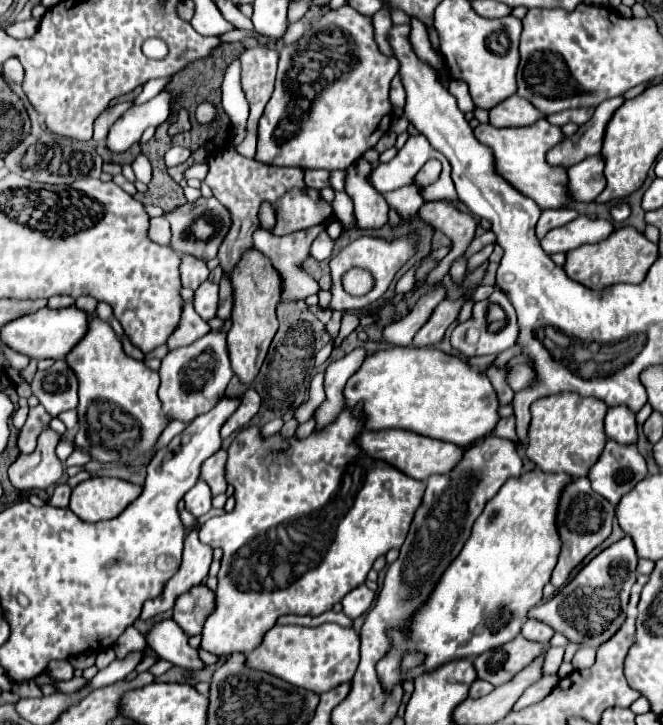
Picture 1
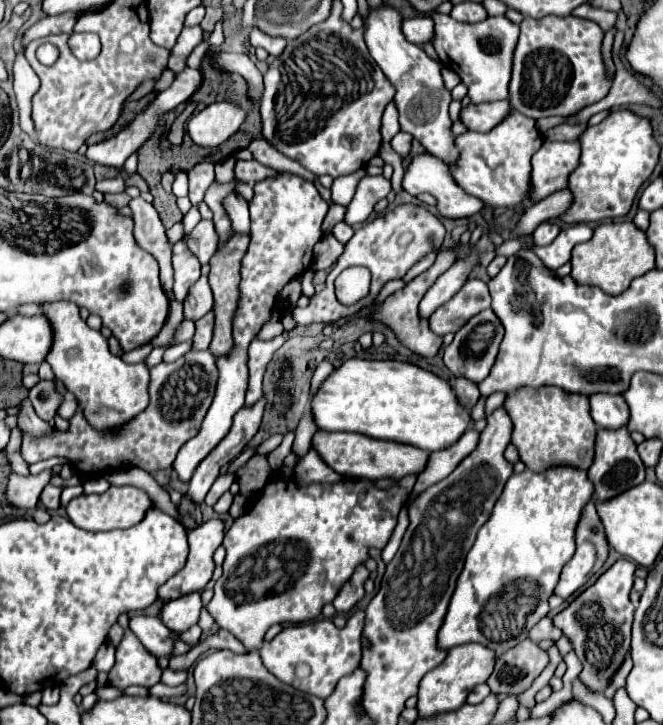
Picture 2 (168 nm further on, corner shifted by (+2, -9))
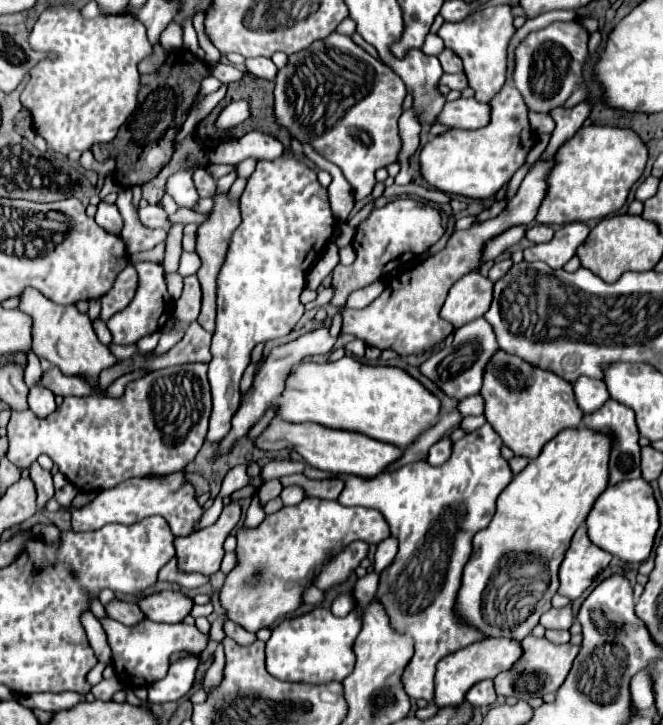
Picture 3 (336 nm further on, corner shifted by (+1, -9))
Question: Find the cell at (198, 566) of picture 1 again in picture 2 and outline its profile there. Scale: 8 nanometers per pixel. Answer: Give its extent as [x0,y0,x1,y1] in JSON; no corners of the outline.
[159,519,223,601]

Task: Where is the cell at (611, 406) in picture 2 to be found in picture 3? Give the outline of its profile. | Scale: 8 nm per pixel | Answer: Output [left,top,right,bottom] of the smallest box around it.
[574,377,610,415]

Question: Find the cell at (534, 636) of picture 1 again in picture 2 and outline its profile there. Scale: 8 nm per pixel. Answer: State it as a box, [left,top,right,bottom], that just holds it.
[529,615,563,643]

